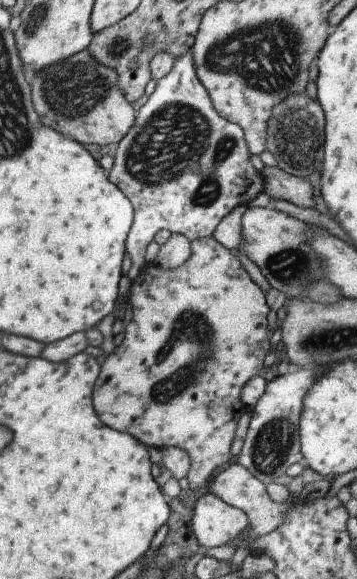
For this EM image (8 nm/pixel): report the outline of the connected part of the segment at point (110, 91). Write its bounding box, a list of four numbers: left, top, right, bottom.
[31,48,136,145]

